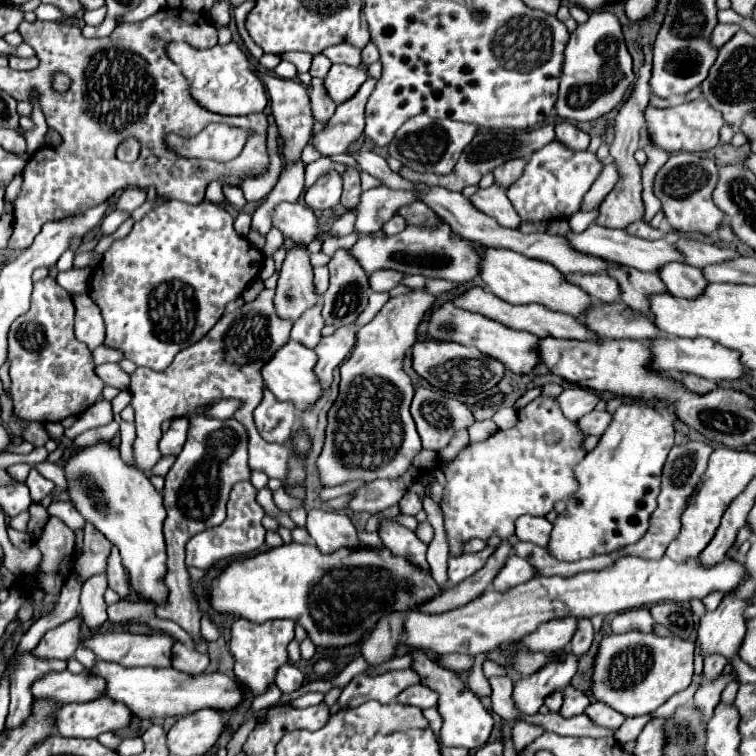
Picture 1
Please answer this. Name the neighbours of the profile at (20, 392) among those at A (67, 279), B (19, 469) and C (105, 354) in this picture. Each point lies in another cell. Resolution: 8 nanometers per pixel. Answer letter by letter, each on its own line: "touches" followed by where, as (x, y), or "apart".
A: touches (63, 287)
B: apart
C: touches (92, 358)

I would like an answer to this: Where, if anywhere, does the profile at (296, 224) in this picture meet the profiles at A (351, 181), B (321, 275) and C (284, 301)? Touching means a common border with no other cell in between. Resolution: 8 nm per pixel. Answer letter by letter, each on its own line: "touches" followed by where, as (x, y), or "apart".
A: apart
B: apart
C: touches (298, 243)

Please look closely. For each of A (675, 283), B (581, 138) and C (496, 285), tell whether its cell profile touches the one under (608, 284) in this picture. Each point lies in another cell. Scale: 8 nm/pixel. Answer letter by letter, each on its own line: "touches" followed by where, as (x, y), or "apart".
A: apart
B: apart
C: touches (580, 287)

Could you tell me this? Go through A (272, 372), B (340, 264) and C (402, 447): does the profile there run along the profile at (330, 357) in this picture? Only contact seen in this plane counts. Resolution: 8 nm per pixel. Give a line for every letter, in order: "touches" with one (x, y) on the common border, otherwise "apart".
A: touches (316, 373)
B: touches (345, 325)
C: touches (352, 349)

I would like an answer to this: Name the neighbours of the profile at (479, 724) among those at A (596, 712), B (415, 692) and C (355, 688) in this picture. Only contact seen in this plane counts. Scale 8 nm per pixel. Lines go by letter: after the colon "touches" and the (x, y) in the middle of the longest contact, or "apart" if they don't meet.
A: apart
B: touches (432, 690)
C: touches (416, 674)

